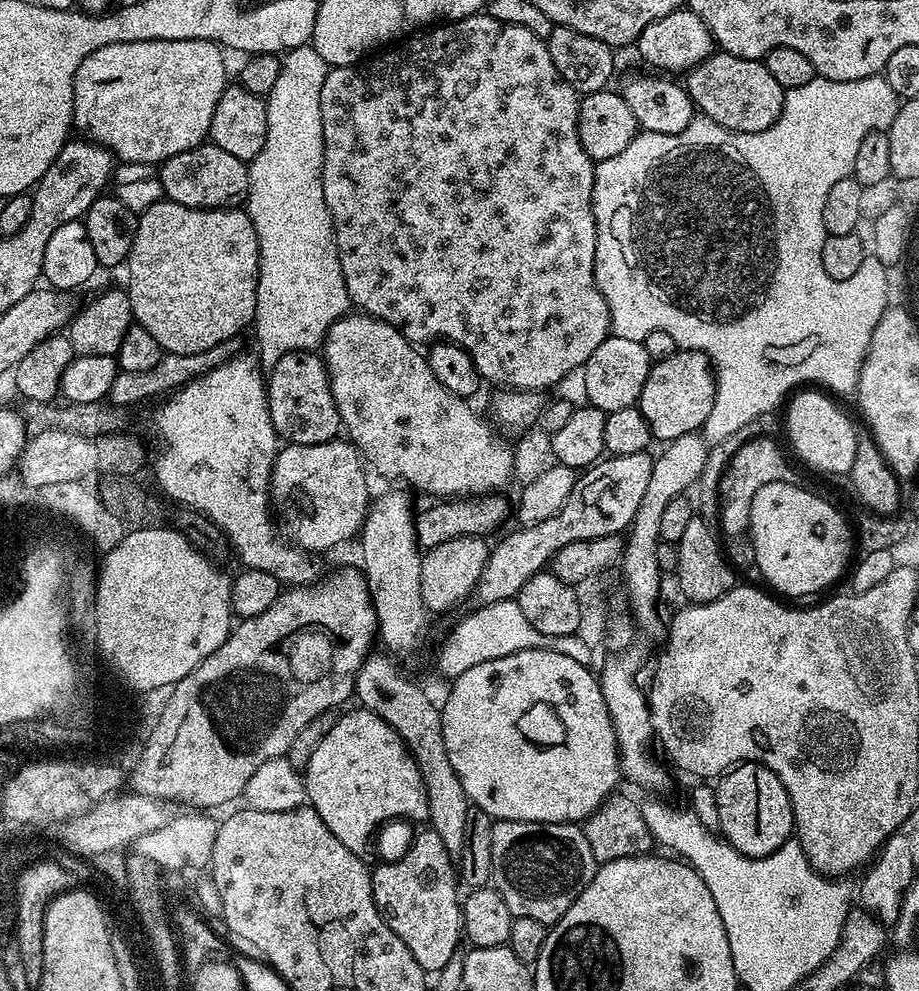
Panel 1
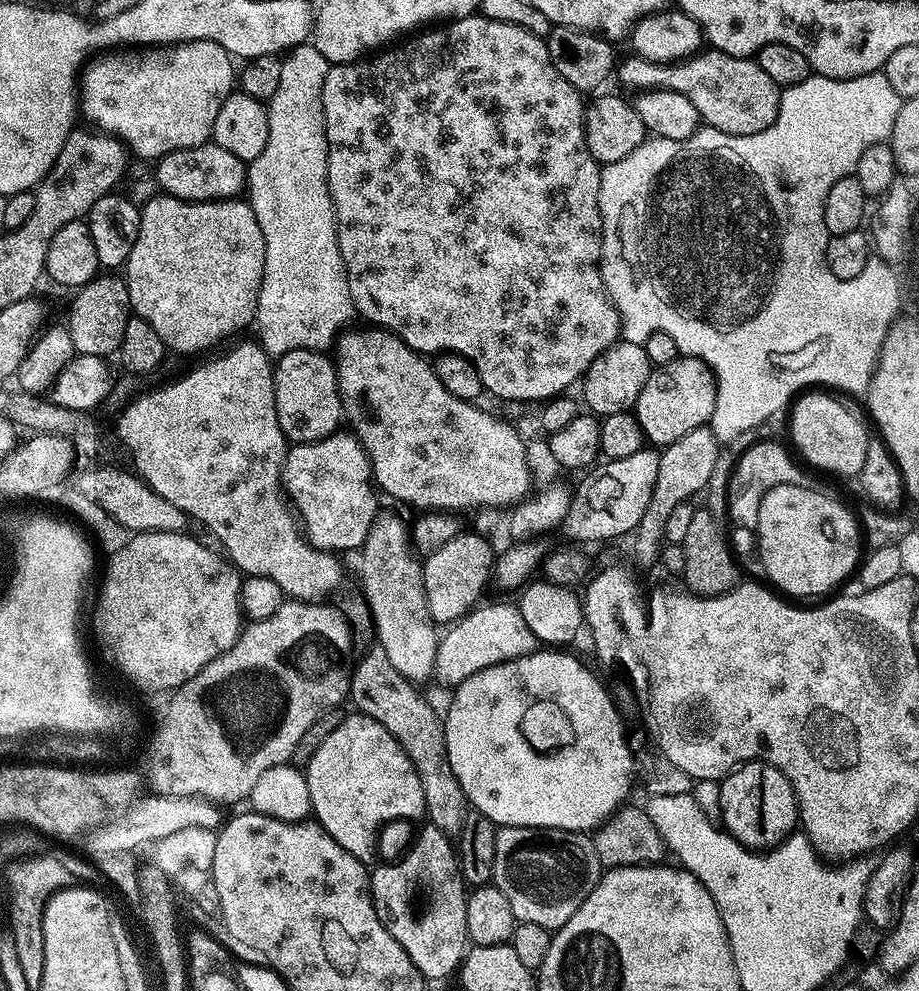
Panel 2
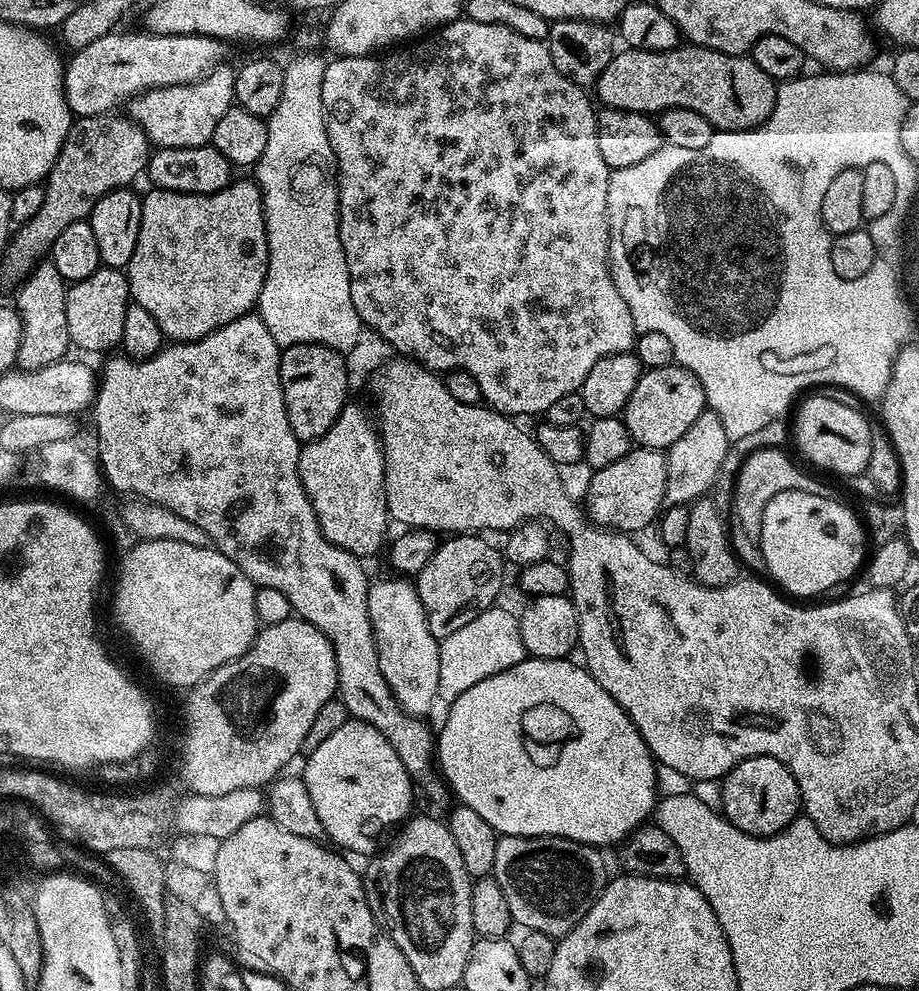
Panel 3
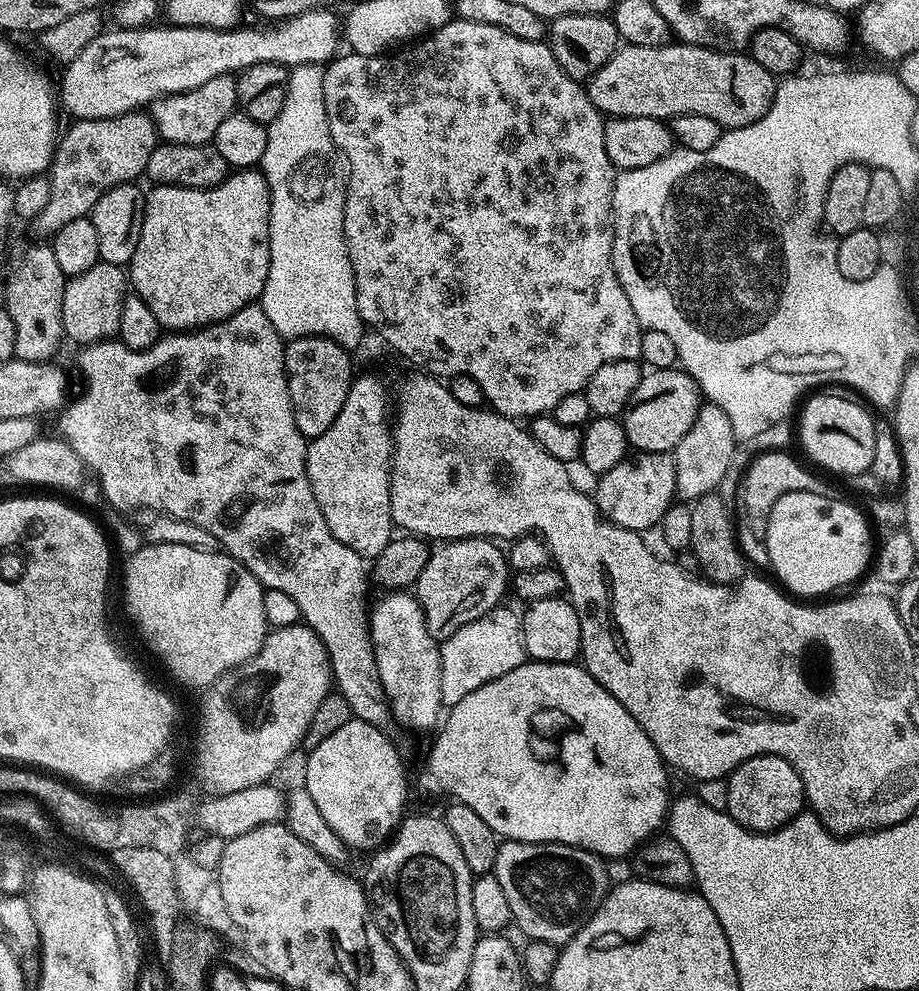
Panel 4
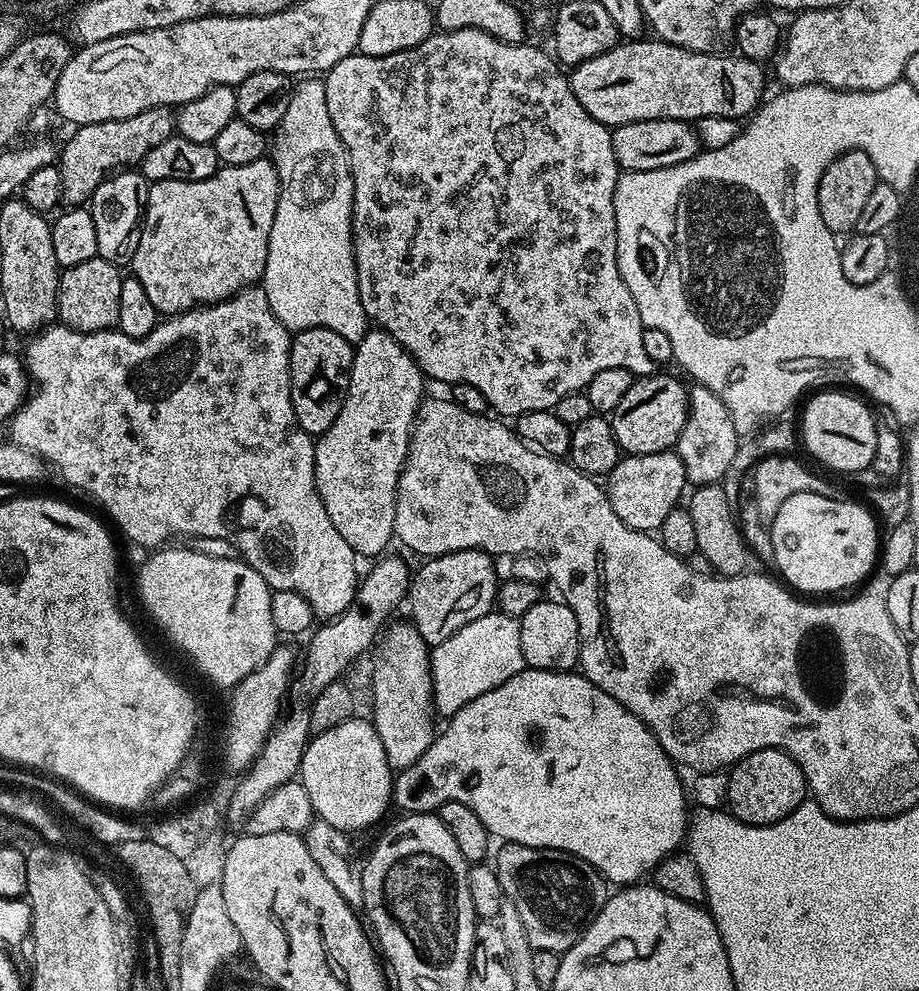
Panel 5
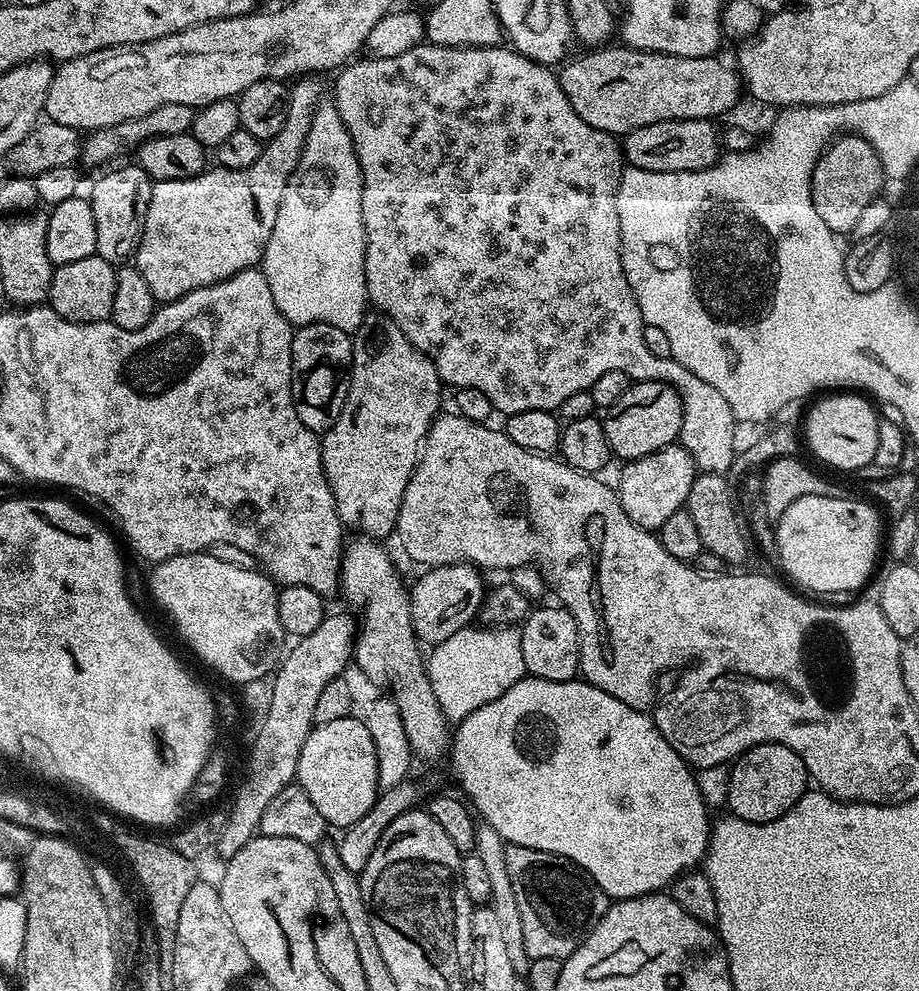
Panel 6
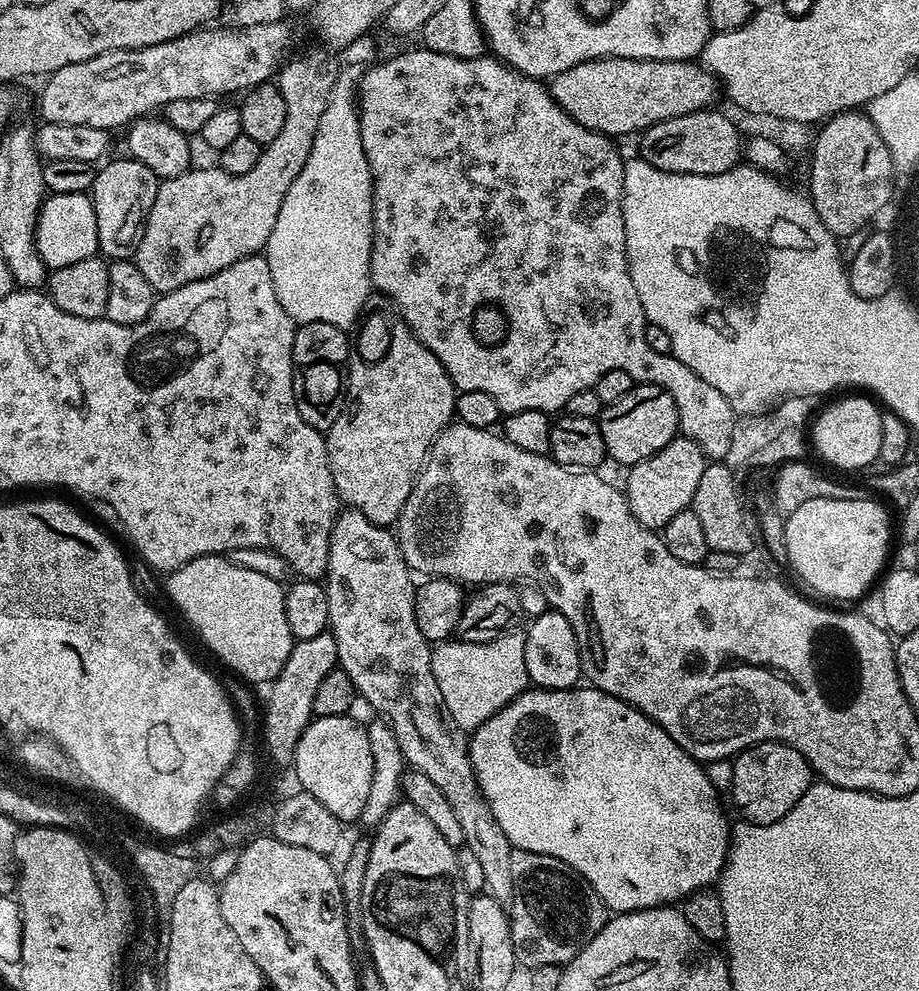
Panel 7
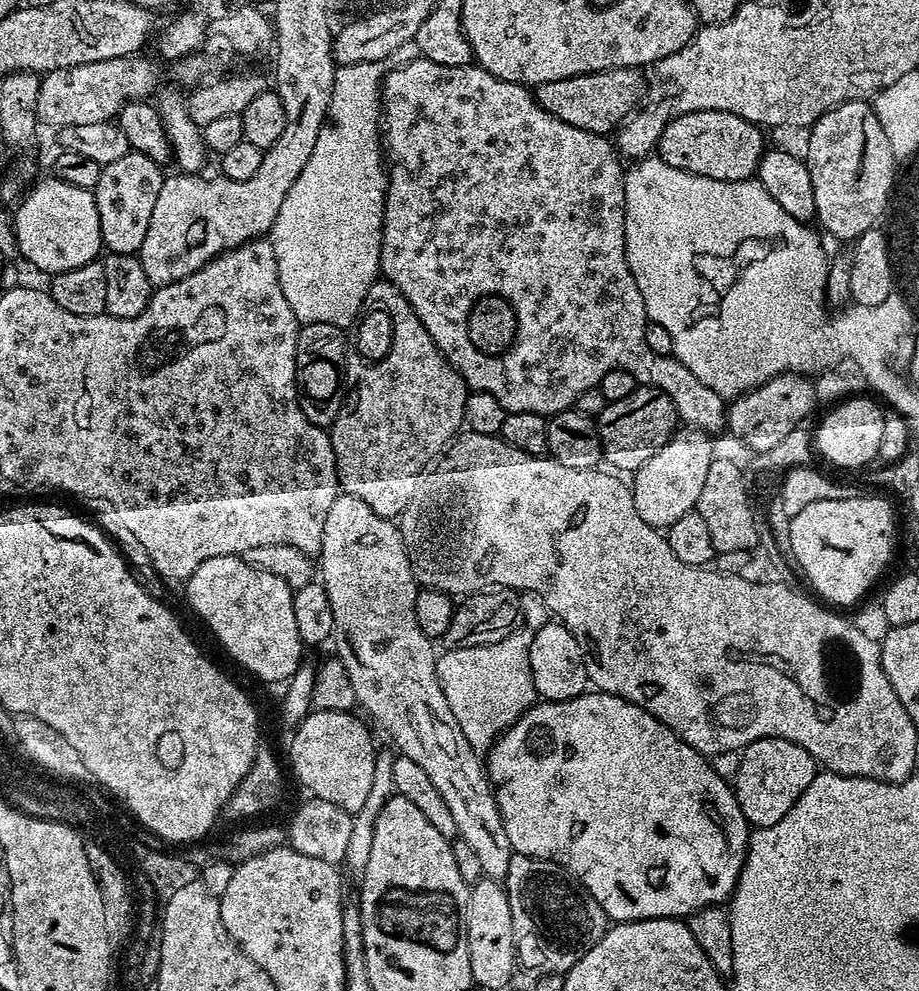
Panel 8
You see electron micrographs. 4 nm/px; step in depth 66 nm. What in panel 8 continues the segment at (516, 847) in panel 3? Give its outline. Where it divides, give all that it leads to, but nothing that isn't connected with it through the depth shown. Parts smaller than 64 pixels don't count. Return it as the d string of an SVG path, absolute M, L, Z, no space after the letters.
M514 854L510 858L510 870L502 881L508 890L510 914L514 918L514 946L521 969L529 968L532 974L559 972L564 974L603 938L610 927L608 915L598 902L555 860L543 860L537 856Z

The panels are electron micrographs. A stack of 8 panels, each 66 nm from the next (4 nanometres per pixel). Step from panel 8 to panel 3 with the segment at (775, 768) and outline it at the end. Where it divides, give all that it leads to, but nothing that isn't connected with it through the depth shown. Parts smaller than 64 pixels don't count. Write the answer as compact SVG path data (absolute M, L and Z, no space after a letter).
M755 756L729 770L722 780L722 814L735 828L751 836L775 836L801 815L798 782L778 758Z

